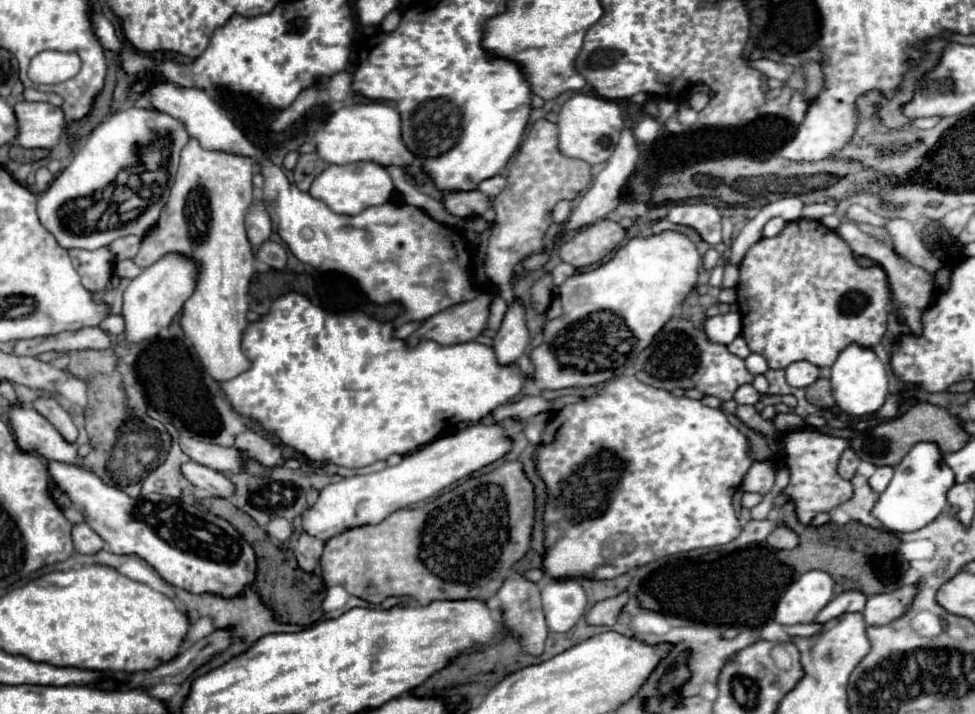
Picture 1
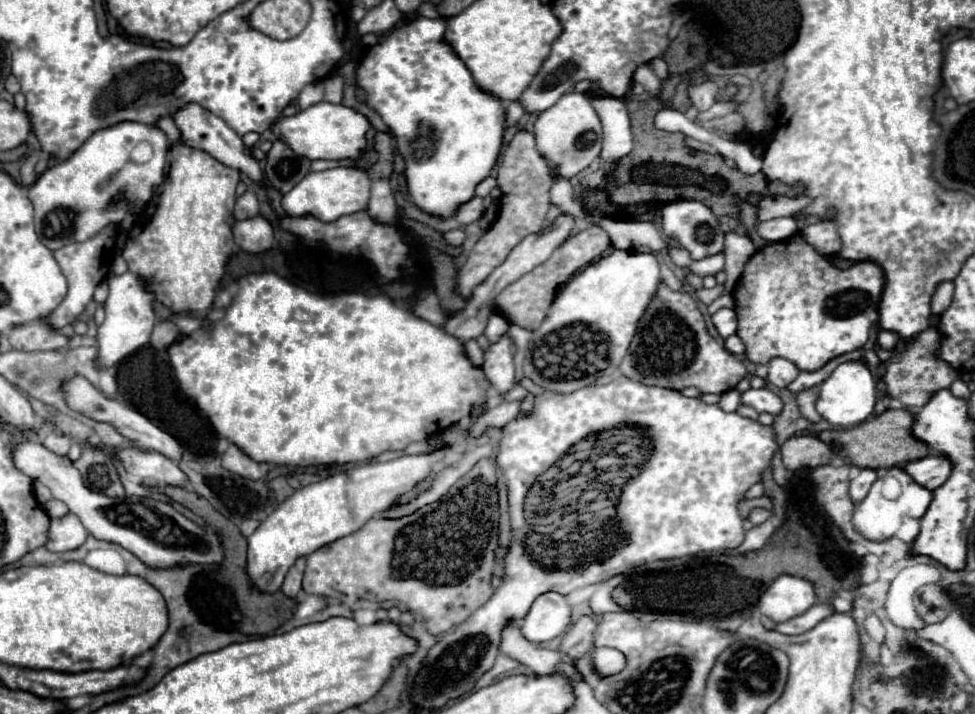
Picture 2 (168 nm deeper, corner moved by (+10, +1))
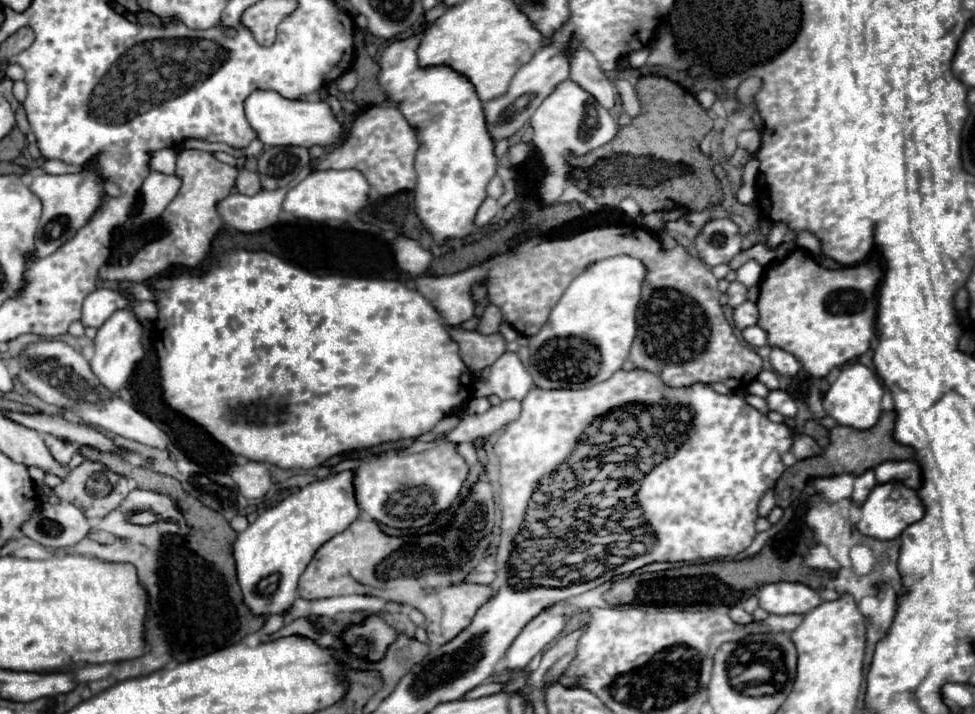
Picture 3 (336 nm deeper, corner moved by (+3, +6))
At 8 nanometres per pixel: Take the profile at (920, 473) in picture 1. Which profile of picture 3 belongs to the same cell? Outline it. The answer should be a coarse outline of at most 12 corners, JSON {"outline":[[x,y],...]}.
{"outline":[[877,484],[861,506],[857,530],[899,538],[923,518],[917,490]]}

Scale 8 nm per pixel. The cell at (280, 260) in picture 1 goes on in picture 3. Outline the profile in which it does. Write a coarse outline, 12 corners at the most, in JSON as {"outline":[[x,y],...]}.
{"outline":[[285,192],[231,194],[219,202],[227,226],[261,232],[279,222]]}

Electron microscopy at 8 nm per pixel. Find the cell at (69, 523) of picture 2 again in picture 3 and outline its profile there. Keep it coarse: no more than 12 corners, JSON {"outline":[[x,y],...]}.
{"outline":[[69,502],[43,504],[21,528],[49,548],[75,546],[89,520]]}

